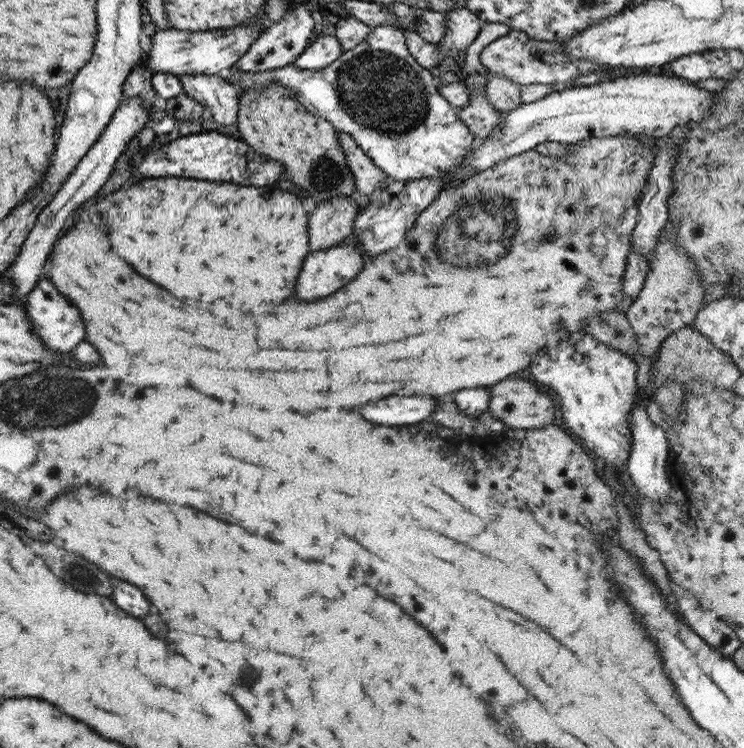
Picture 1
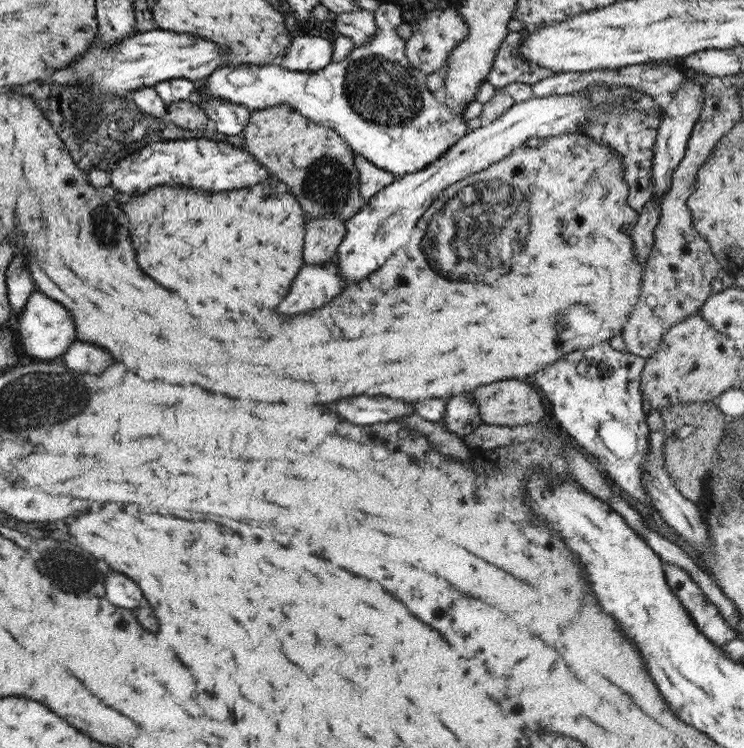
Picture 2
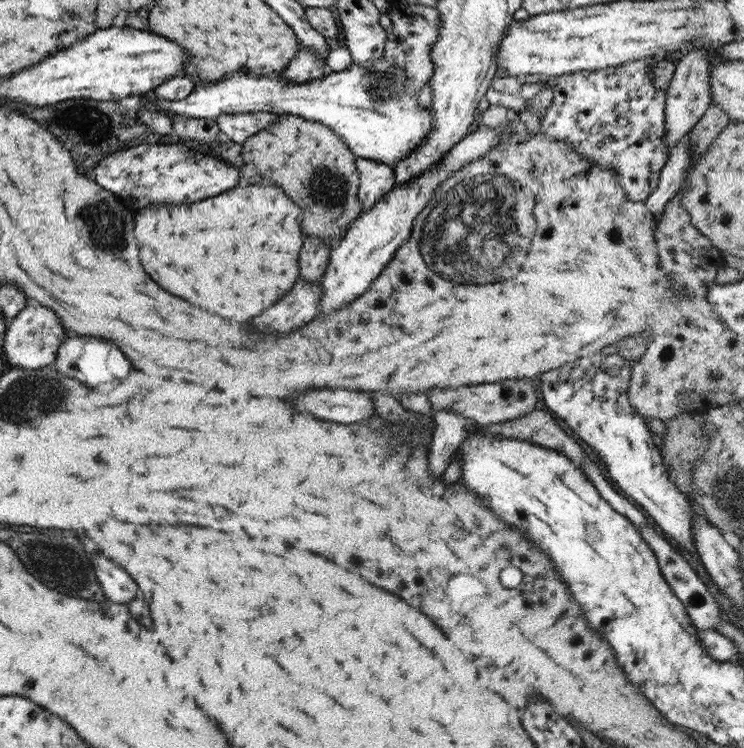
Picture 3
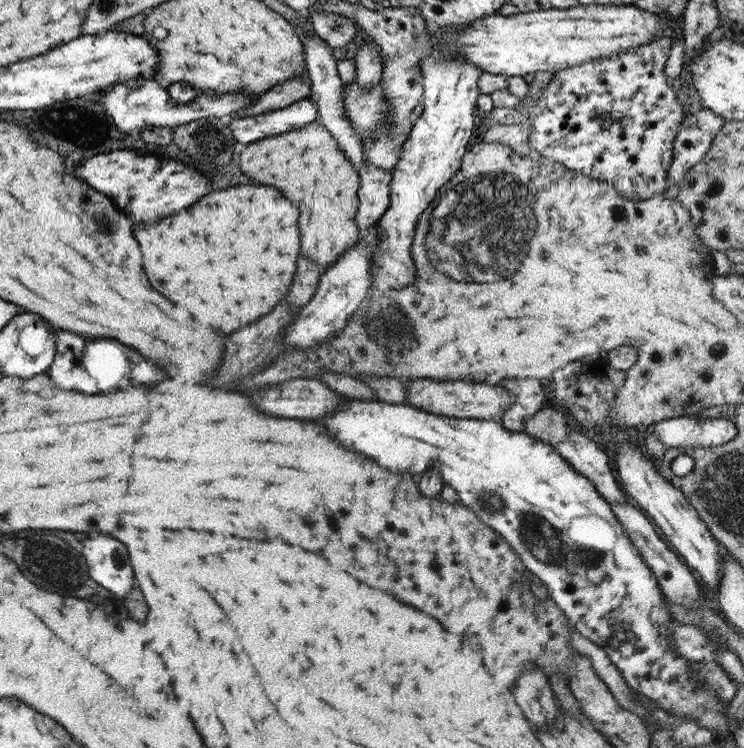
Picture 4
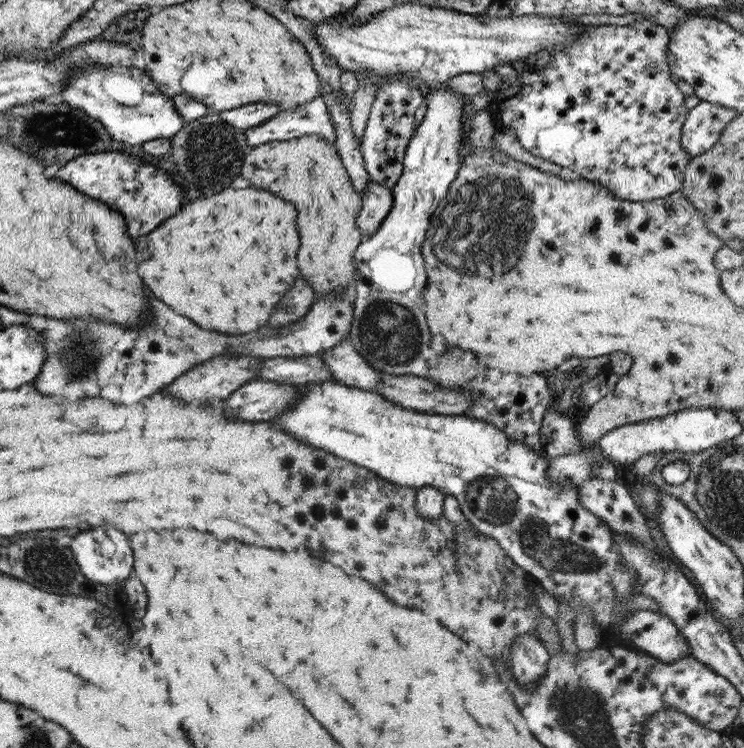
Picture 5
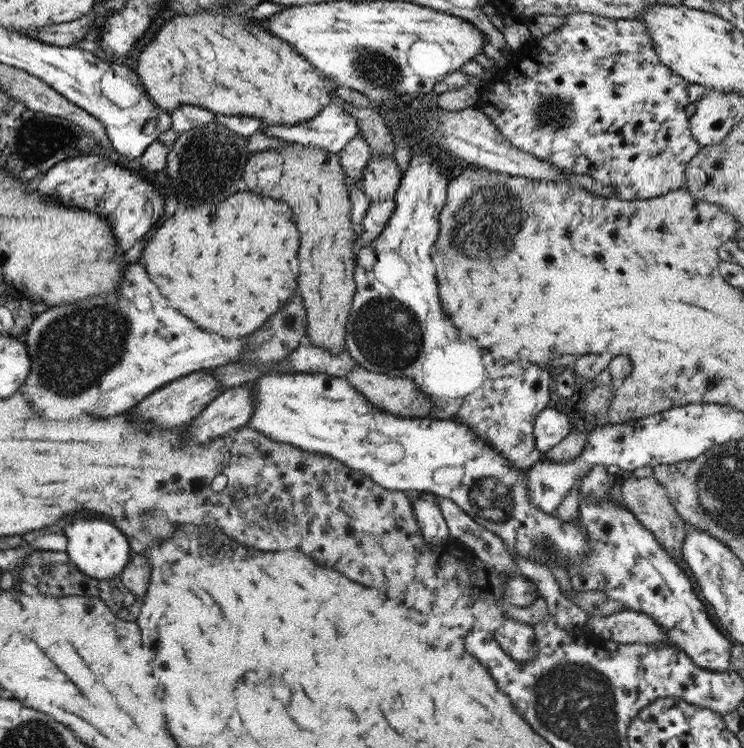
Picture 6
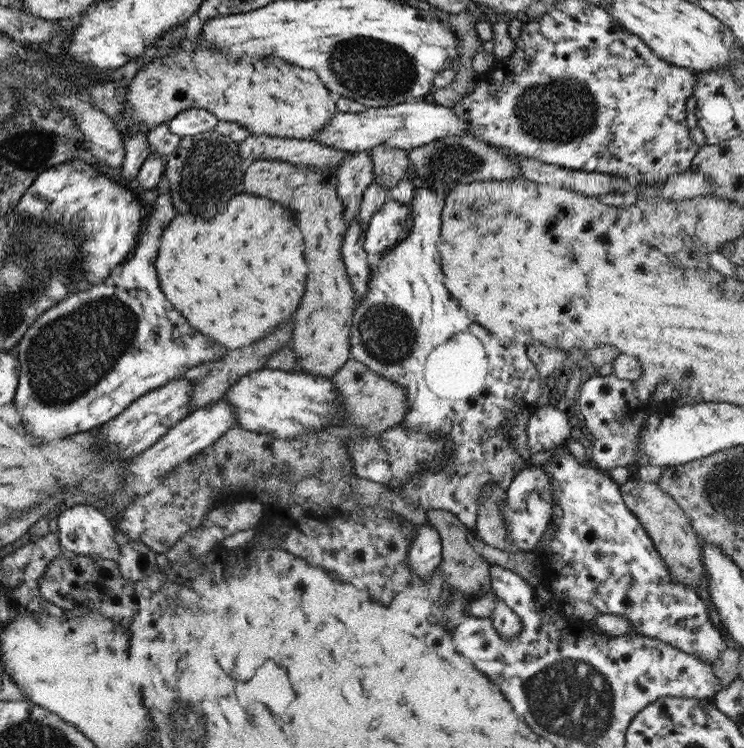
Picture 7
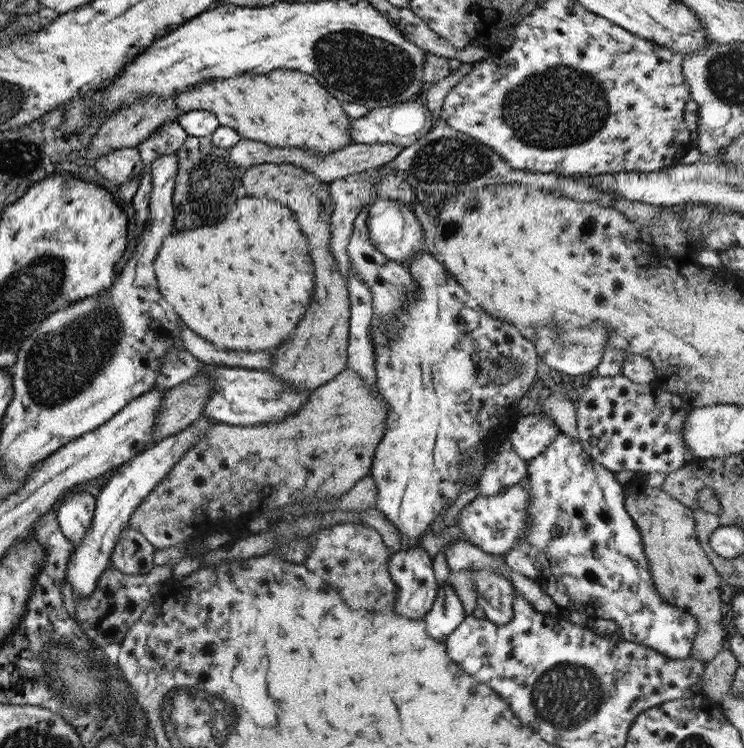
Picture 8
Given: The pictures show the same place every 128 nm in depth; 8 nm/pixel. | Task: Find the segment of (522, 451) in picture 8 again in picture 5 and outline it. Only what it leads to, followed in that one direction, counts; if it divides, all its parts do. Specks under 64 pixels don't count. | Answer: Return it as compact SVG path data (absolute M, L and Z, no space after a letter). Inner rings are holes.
M551 409L542 417L539 432L542 453L547 458L572 456L585 449L579 444L570 420Z

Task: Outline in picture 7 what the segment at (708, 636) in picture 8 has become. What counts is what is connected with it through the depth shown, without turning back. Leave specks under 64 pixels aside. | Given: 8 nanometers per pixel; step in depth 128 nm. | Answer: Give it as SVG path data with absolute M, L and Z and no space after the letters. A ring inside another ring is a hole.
M628 480L619 484L618 489L627 510L636 516L649 540L653 542L659 558L665 562L667 570L671 572L671 580L697 593L697 586L701 584L705 574L701 563L701 541L691 529L689 519L685 517L679 505L671 496L659 489L657 484Z

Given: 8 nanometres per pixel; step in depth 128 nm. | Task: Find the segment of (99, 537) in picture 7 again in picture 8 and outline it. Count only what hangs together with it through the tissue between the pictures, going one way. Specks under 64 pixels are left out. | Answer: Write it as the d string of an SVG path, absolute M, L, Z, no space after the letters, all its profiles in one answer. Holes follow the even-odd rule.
M73 492L56 510L59 531L65 535L67 541L78 546L90 526L95 508L95 500L90 493Z

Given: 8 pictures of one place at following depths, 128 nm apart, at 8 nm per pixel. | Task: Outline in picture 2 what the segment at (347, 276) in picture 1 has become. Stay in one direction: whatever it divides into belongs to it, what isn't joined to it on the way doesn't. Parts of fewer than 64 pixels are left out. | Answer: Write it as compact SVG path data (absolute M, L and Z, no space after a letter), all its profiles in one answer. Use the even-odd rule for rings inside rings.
M334 259L325 264L303 266L285 298L277 304L275 312L283 316L295 316L299 312L309 312L321 308L334 296L343 293L343 282L337 274L337 262Z

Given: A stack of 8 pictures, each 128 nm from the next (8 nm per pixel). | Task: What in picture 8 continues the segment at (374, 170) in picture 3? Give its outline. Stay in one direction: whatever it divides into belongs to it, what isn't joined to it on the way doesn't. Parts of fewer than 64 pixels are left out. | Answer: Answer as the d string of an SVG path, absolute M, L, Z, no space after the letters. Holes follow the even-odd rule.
M388 199L377 200L371 207L367 208L365 224L369 242L389 260L403 263L405 260L411 260L424 248L423 228L413 215L410 204Z

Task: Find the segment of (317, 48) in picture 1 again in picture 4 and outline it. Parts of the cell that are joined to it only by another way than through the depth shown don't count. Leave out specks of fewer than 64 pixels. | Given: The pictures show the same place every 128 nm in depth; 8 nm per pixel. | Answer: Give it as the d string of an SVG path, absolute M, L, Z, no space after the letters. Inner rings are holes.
M303 72L299 78L289 78L285 82L275 84L273 88L261 93L255 103L243 107L230 114L230 118L243 118L243 116L257 116L265 112L271 112L289 106L296 100L303 99L310 94L310 80L307 72Z

